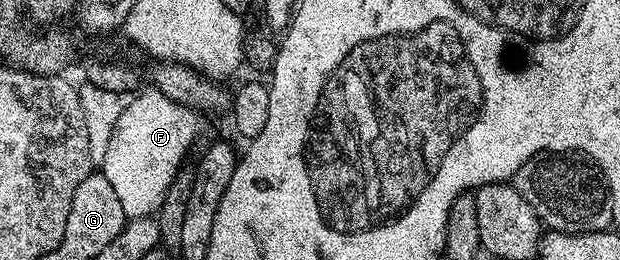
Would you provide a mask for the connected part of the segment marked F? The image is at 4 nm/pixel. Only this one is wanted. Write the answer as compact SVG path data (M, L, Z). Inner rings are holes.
M148 90L132 98L121 113L101 166L101 174L113 185L128 220L145 219L158 212L165 189L184 166L183 158L202 133L205 120L195 108L170 100L159 90Z

